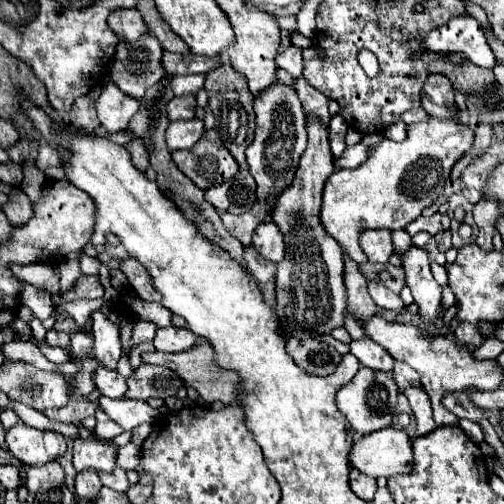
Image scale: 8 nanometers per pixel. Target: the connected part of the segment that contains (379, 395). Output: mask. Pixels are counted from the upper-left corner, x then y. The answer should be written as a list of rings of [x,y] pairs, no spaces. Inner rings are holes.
[[[362,367],[358,375],[350,381],[350,385],[342,387],[336,397],[338,397],[338,409],[346,415],[354,433],[364,437],[392,425],[392,417],[396,415],[396,409],[394,409],[396,395],[398,395],[398,387],[392,373],[382,373],[382,371],[372,371]]]

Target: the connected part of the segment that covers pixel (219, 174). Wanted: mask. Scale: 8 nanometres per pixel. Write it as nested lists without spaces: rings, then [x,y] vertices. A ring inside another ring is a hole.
[[[216,129],[204,133],[204,137],[192,149],[172,151],[172,159],[178,169],[190,177],[200,189],[208,189],[214,183],[222,183],[236,175],[240,169]]]

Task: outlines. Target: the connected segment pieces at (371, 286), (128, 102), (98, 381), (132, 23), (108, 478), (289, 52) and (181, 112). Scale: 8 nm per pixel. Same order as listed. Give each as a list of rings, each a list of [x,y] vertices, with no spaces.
[[[370,281],[368,283],[368,293],[370,297],[374,299],[374,303],[382,309],[392,309],[392,311],[402,311],[404,309],[404,303],[400,299],[400,295],[392,293],[390,289],[386,289],[382,283],[378,281]]]
[[[112,81],[102,89],[100,97],[96,99],[96,111],[100,117],[102,127],[108,133],[116,133],[128,127],[128,121],[140,107],[140,99],[122,93]]]
[[[102,365],[94,369],[94,385],[106,397],[122,399],[126,393],[126,379],[120,373],[116,373],[108,367],[102,367]]]
[[[116,9],[108,17],[108,25],[120,37],[120,41],[128,41],[128,43],[136,41],[148,29],[138,9]]]
[[[116,467],[112,473],[100,473],[100,479],[106,487],[114,489],[114,491],[128,491],[128,479],[126,479],[126,471],[122,467]]]
[[[292,45],[292,47],[286,49],[284,53],[280,53],[280,55],[276,57],[276,61],[278,61],[278,67],[286,69],[294,79],[302,77],[302,51],[300,51],[298,47]]]
[[[174,97],[168,103],[168,119],[178,121],[178,119],[192,119],[196,111],[196,97]]]

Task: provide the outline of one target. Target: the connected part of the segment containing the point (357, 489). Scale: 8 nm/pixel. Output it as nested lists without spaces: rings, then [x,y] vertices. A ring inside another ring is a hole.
[[[350,469],[350,487],[352,491],[364,499],[364,501],[372,501],[374,493],[376,493],[376,479],[366,477],[364,473],[360,473],[358,469]]]

